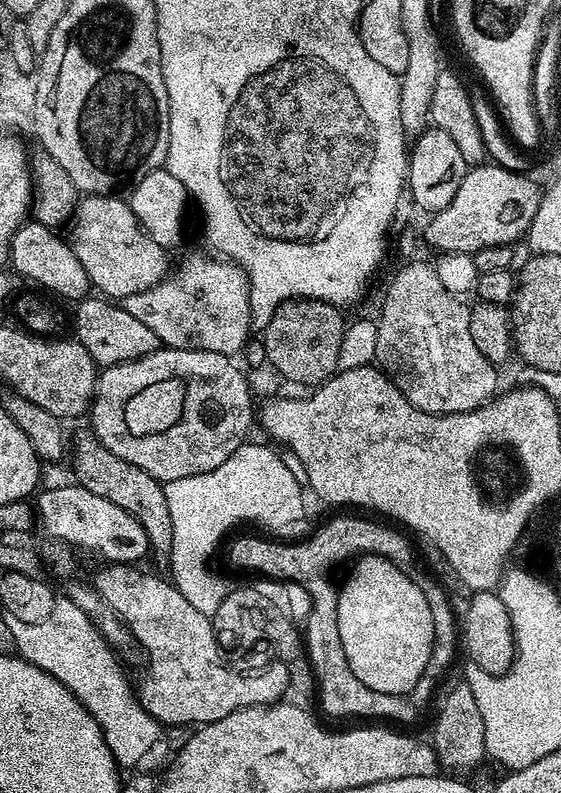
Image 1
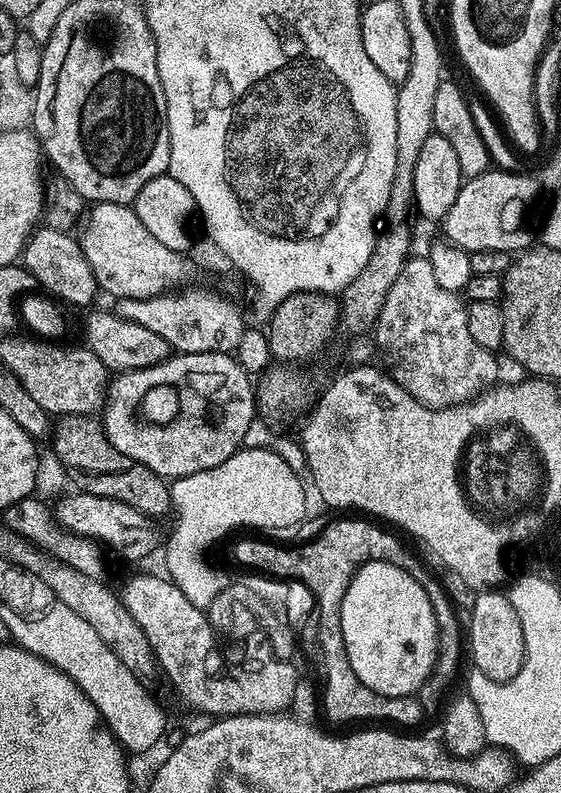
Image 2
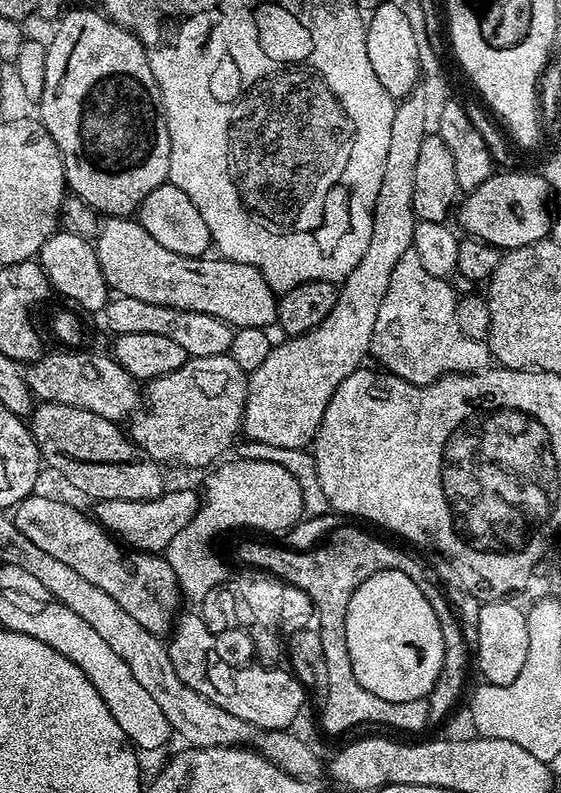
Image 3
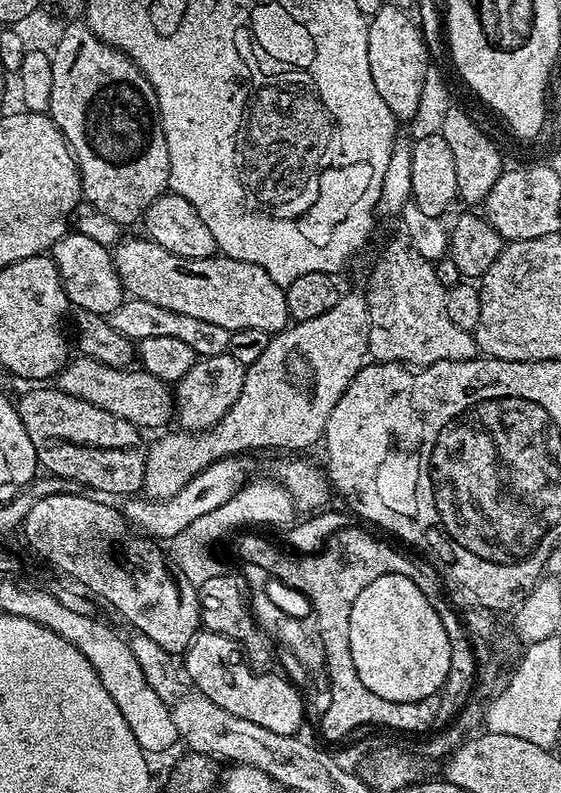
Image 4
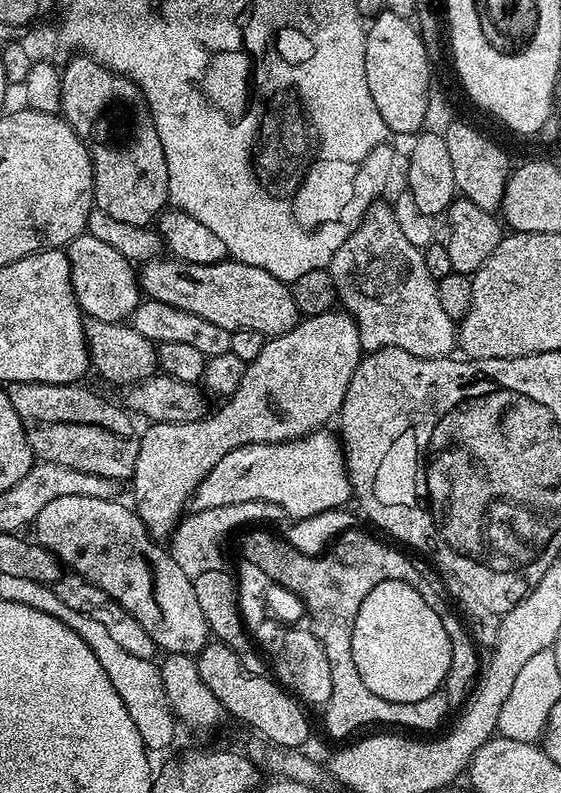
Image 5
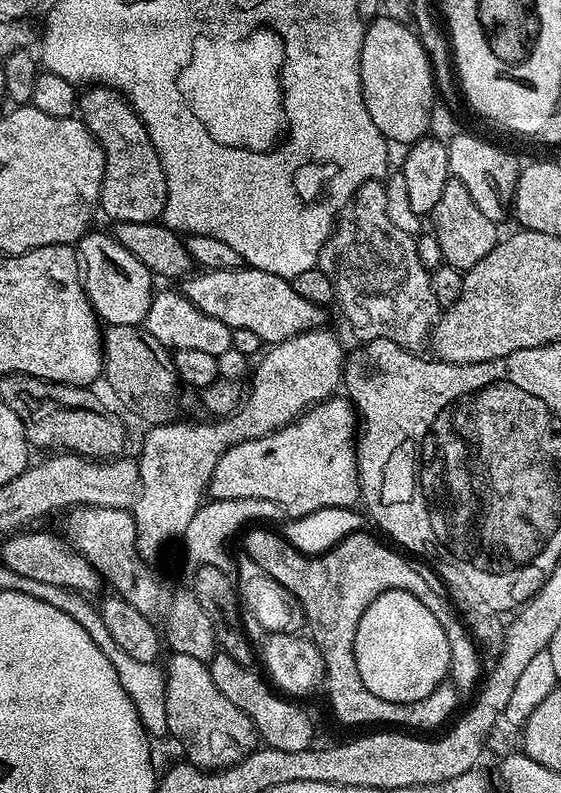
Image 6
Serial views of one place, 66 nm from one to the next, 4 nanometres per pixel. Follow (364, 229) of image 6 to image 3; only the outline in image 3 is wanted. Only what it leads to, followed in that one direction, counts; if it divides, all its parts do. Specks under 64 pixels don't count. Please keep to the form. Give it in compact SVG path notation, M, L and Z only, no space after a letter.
M409 250L402 254L390 274L389 286L374 322L370 352L373 357L376 355L380 363L377 365L411 384L432 384L453 372L481 372L489 367L487 343L466 338L458 327L457 299L449 281L428 273L416 252Z

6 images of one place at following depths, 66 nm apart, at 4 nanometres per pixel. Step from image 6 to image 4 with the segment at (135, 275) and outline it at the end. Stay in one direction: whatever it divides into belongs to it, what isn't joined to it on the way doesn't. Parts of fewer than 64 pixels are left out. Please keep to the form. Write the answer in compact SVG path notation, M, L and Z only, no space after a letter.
M72 230L50 249L50 255L58 266L60 281L73 309L90 310L98 316L108 317L125 300L126 293L116 273L113 253L102 246L102 242L94 242L86 238L86 234Z

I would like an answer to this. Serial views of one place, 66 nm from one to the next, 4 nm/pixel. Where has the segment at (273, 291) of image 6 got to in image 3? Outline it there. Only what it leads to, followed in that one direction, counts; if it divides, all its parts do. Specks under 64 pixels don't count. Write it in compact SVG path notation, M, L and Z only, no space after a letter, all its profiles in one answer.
M127 216L107 217L100 225L94 247L98 254L98 266L102 266L102 274L113 293L167 308L181 308L191 312L210 314L232 325L233 329L258 327L268 330L277 323L277 293L272 291L266 278L254 266L223 258L208 260L209 258L198 256L179 256L174 254L174 250L166 250L166 246L154 242L154 238L150 238L150 234L146 234L146 230L140 225L139 219Z

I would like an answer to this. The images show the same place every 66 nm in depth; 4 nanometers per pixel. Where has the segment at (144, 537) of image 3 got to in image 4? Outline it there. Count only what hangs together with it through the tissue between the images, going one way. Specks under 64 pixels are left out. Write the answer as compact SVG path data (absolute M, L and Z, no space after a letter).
M226 456L223 460L216 460L206 470L202 470L178 494L168 500L149 500L147 498L128 498L123 501L122 511L125 520L135 531L157 541L171 542L190 522L202 518L202 514L210 514L210 510L218 510L222 502L234 498L236 491L249 483L248 468L243 464L240 456Z

